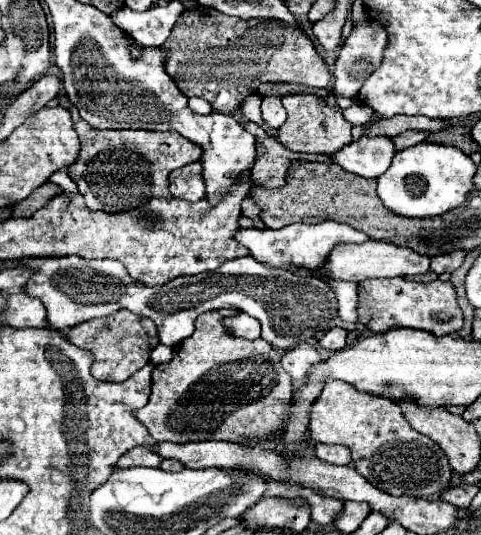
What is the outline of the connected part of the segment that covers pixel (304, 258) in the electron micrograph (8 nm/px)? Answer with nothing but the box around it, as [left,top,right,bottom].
[236,223,370,273]

